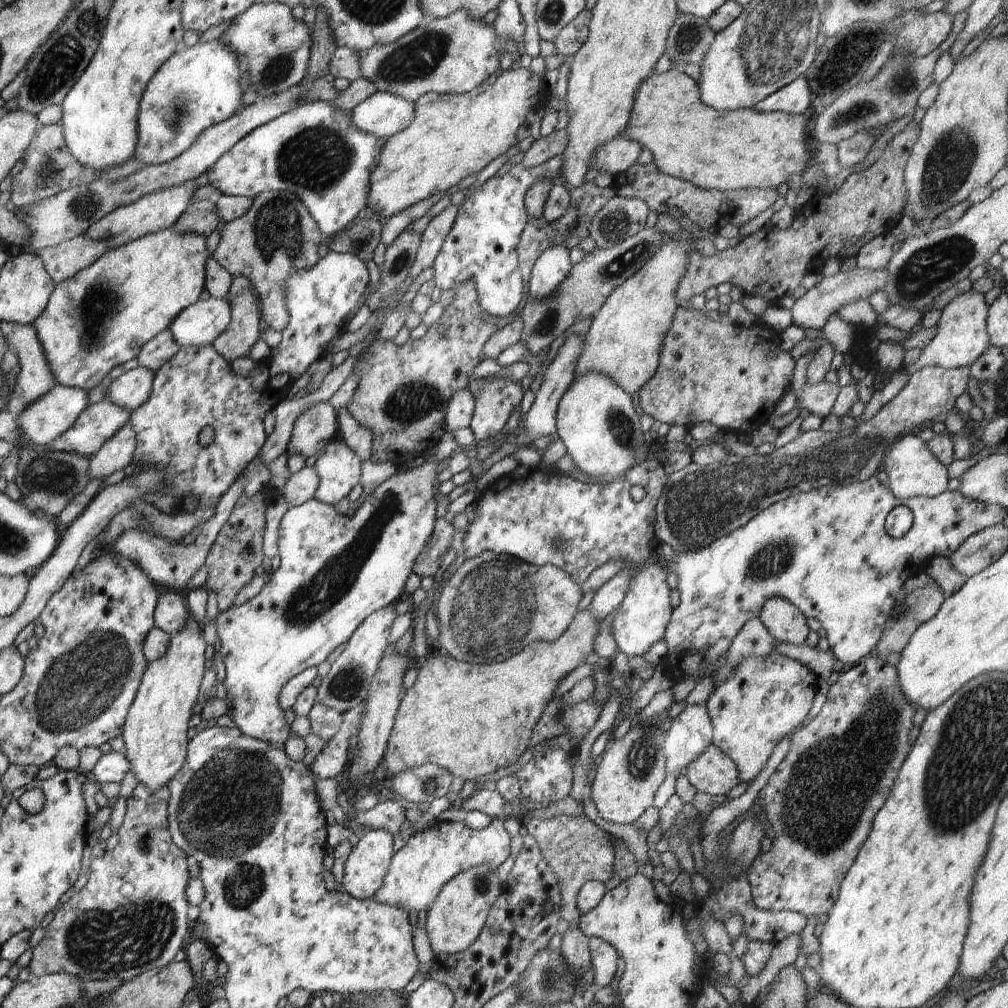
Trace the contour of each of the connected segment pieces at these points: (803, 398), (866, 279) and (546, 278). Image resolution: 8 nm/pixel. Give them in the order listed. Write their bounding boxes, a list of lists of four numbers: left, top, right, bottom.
[[796,380,840,416],[790,266,888,330],[529,244,572,300]]

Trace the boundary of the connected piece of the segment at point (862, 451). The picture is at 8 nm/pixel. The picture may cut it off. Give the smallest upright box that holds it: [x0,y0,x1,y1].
[654,366,970,552]

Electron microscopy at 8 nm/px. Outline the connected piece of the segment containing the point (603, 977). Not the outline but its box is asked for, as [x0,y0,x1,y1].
[588,937,619,988]

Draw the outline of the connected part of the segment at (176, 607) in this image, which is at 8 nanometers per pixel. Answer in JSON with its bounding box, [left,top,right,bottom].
[155,590,191,635]

